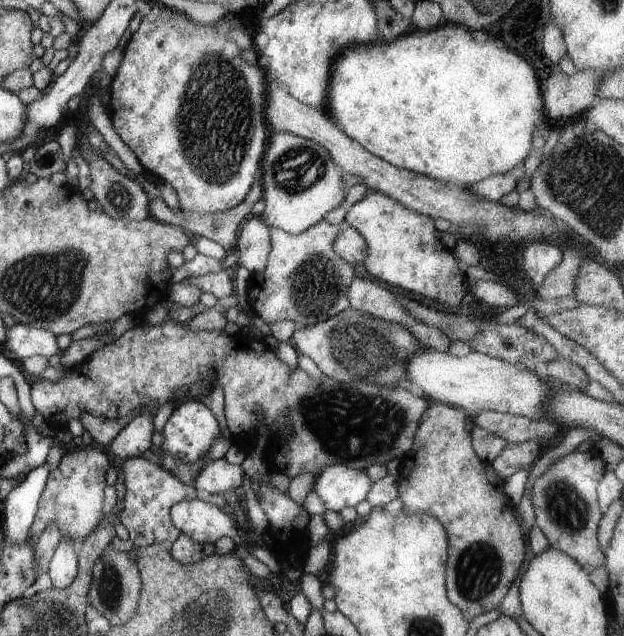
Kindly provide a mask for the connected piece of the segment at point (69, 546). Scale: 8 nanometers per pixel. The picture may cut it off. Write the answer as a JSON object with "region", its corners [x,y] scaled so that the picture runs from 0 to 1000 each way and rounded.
{"region":[[[98,844],[98,851],[91,854],[85,876],[79,879],[75,888],[75,904],[82,910],[82,923],[88,923],[88,929],[104,926],[107,920],[114,920],[114,914],[120,914],[123,904],[123,857],[114,847]]]}

